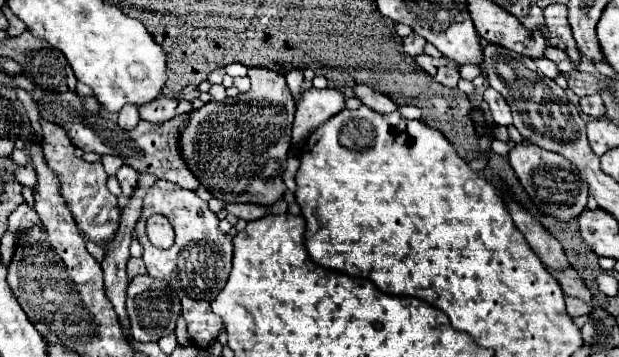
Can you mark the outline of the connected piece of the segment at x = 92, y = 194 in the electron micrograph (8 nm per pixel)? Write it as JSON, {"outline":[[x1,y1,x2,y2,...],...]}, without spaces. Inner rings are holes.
{"outline":[[40,120,42,124,42,148,44,148,44,156,48,160,48,166,58,174,60,178,60,186,62,186,62,196,68,202,68,206,72,208,74,220,78,224,78,228,82,230,82,234,94,242,110,242,118,222,120,222,120,210,118,210,118,200,116,196,108,190,106,180,108,174,104,172,102,162,86,162,84,158,76,158,74,156,74,144,68,136,66,130,62,130,58,124,48,122,48,120]]}

